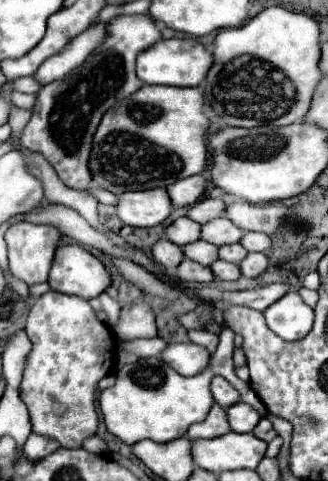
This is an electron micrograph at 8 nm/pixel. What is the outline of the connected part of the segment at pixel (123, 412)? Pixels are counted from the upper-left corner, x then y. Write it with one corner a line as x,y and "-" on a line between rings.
224,328
220,332
220,344
210,358
208,370
192,378
180,376
160,358
146,358
136,364
126,364
118,368
116,384
102,390
98,396
98,404
108,432
130,446
144,438
154,442
168,442
186,436
188,426
194,422
202,422
212,406
212,394
210,394
212,376
224,376
238,390
243,402
250,404
261,417
266,416
266,407
250,384
236,376
232,364
232,350
234,350
234,332

